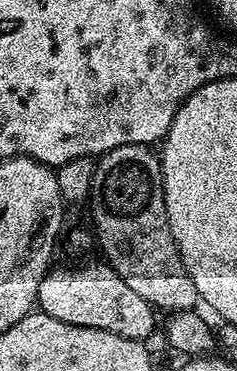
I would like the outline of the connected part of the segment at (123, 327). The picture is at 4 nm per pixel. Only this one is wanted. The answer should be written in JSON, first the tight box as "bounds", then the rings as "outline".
{"bounds":[36,262,157,340],"outline":[[[107,262],[88,263],[85,267],[59,267],[53,266],[42,277],[42,285],[38,285],[38,297],[36,307],[54,321],[66,321],[66,325],[82,325],[86,329],[102,329],[106,333],[118,333],[118,337],[130,337],[131,339],[147,340],[147,335],[156,327],[157,312],[114,269],[109,267]]]}

